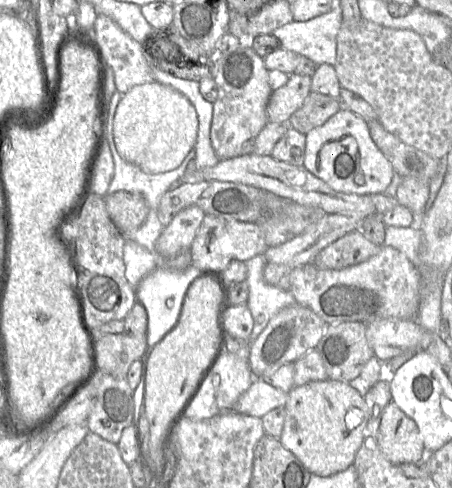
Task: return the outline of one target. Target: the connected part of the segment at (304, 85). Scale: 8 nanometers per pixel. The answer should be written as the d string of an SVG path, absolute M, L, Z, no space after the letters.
M291 74L283 86L272 91L267 107L267 119L272 123L287 123L311 92L310 75Z

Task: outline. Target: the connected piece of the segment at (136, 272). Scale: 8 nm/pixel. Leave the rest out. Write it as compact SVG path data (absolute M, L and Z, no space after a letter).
M126 239L124 244L123 260L125 277L134 289L144 277L157 268L155 257L143 246L130 239Z

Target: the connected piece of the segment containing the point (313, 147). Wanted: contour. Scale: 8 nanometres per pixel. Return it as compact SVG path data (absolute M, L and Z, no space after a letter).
M340 109L305 136L302 165L334 190L356 195L383 193L395 174L391 163L371 138L367 122L348 109Z

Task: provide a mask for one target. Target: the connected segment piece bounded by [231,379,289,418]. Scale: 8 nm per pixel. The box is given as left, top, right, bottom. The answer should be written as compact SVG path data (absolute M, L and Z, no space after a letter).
M253 379L251 386L237 399L231 411L262 418L272 409L285 406L288 395L263 379Z

